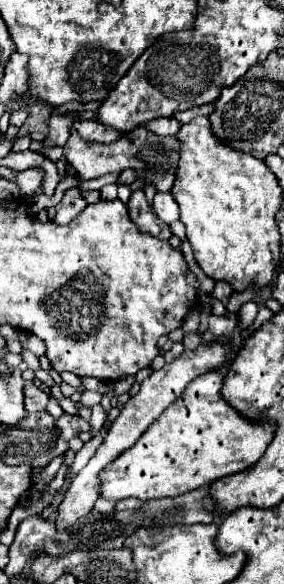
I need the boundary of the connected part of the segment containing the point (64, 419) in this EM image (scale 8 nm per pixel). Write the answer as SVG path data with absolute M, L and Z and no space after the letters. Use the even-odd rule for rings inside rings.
M66 413L66 415L62 415L62 417L56 421L56 425L60 427L64 439L72 439L72 437L80 435L82 431L92 431L90 423L88 423L86 419L82 419L80 415L68 415L68 413Z

